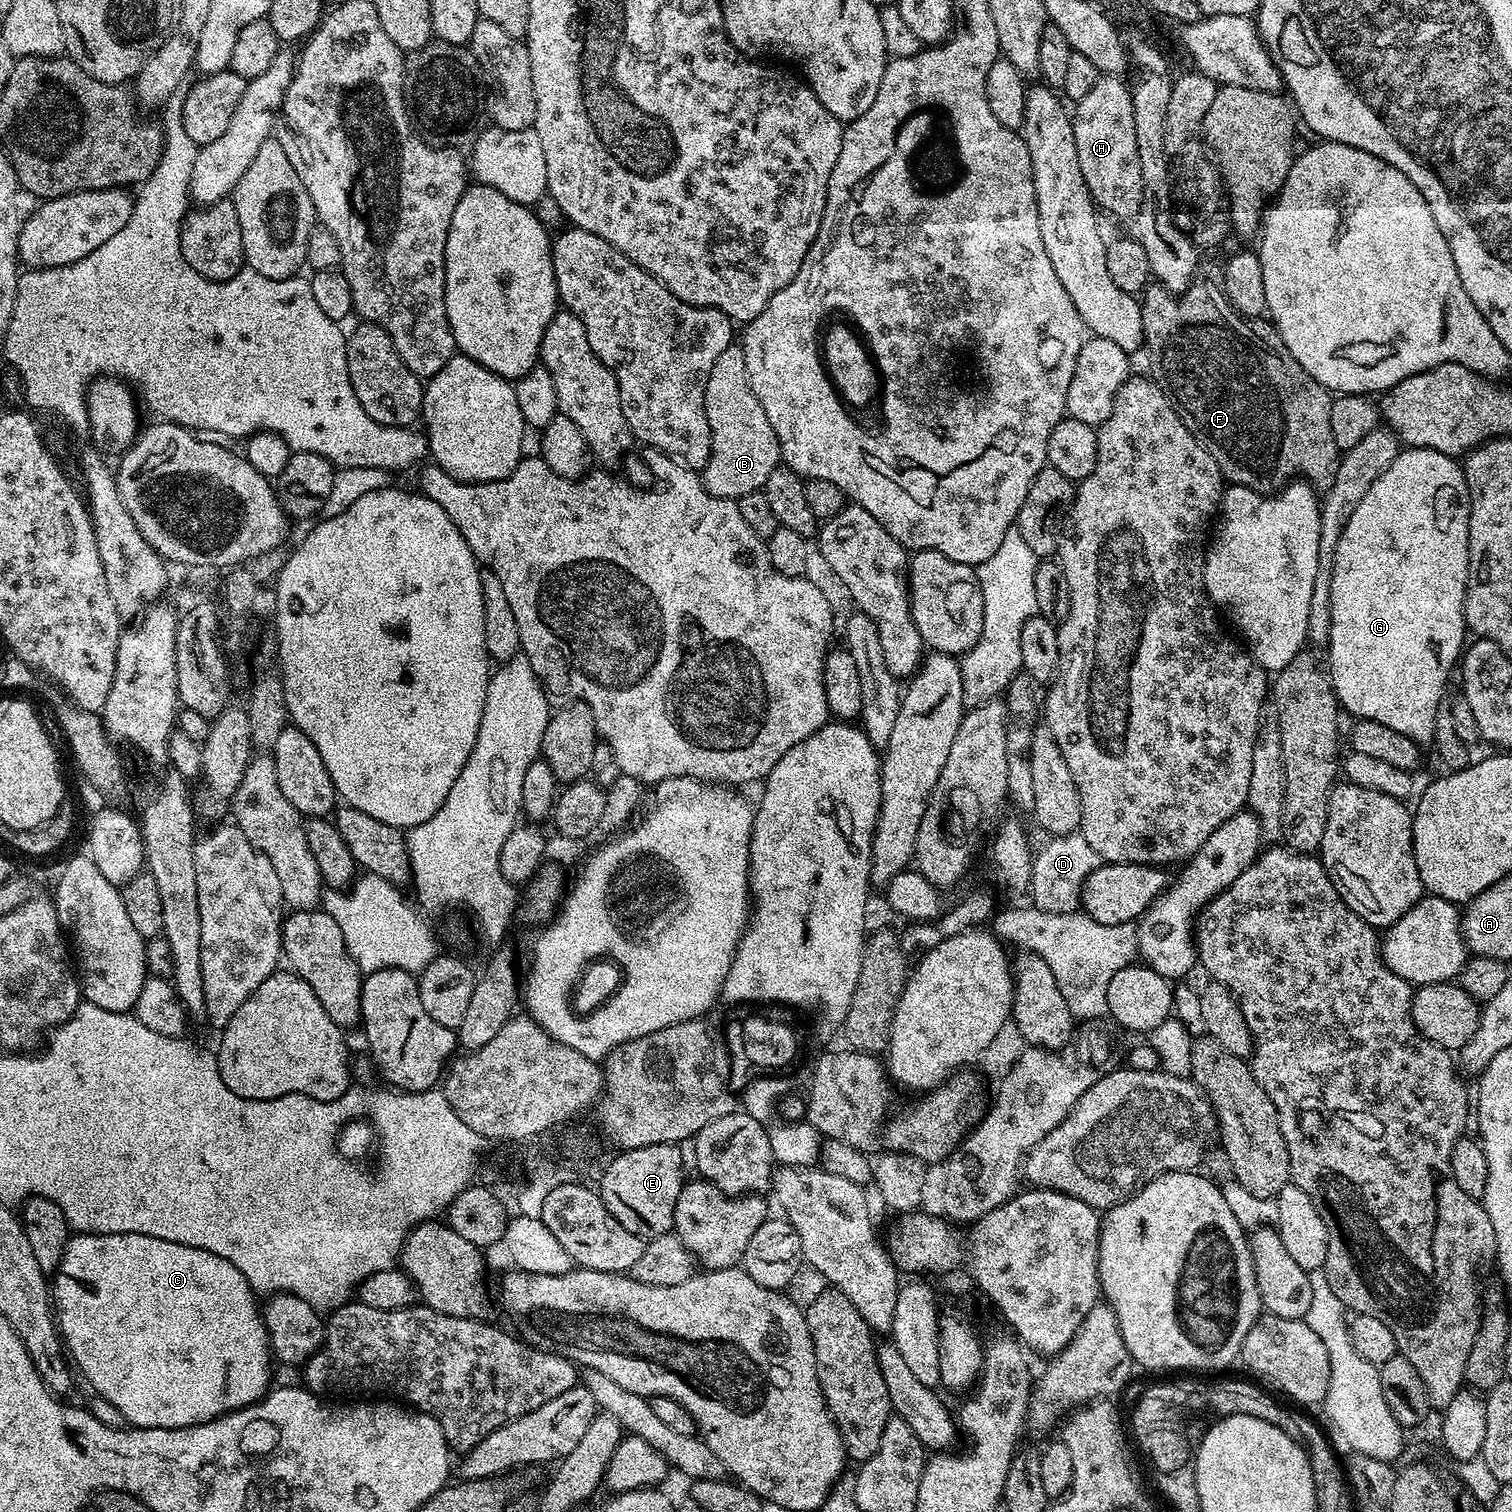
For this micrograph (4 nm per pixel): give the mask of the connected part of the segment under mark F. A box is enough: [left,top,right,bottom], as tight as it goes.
[1140,271,1342,494]

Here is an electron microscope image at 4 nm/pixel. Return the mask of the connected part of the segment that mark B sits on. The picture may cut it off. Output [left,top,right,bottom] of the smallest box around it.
[702,342,781,500]

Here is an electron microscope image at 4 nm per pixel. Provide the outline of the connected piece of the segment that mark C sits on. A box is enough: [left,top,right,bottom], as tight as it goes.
[50,1232,273,1428]

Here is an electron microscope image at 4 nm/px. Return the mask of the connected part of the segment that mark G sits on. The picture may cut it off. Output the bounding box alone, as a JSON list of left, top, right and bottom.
[1326,447,1472,746]

